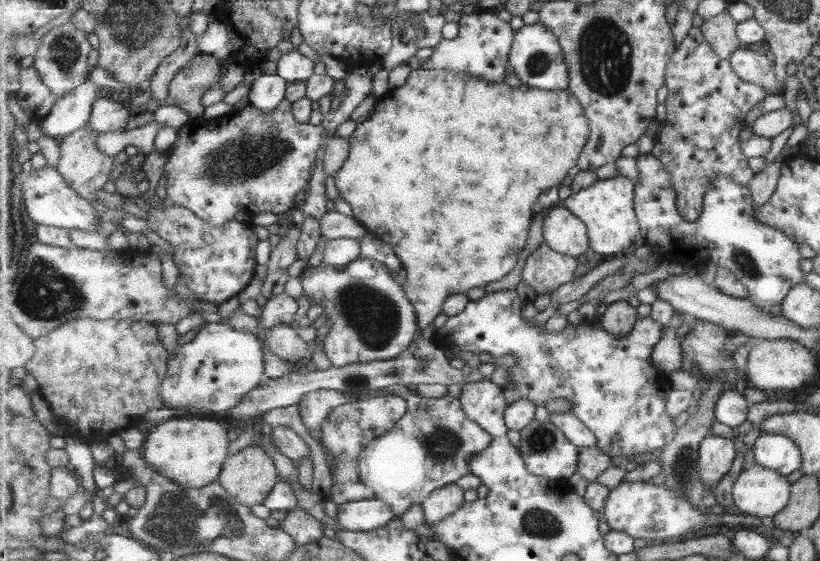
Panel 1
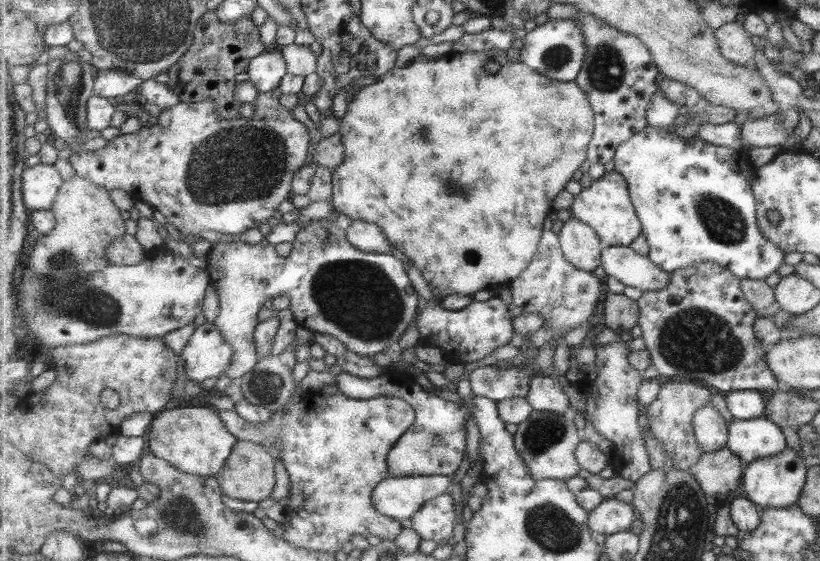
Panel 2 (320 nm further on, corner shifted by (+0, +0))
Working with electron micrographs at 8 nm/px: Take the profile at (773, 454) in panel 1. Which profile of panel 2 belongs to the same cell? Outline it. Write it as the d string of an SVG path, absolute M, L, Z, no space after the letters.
M766 417L754 420L734 418L729 427L729 447L745 464L783 452L788 442L783 429Z

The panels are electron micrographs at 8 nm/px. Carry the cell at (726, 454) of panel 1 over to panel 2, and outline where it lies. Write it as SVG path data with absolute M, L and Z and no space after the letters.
M711 403L704 404L695 412L695 436L709 452L727 447L730 424Z

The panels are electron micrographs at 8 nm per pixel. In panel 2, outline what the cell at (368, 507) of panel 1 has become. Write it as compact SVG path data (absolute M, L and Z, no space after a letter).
M443 475L389 477L382 480L374 490L373 500L379 512L409 523L412 516L419 512L426 502L447 494L451 482L452 477Z

